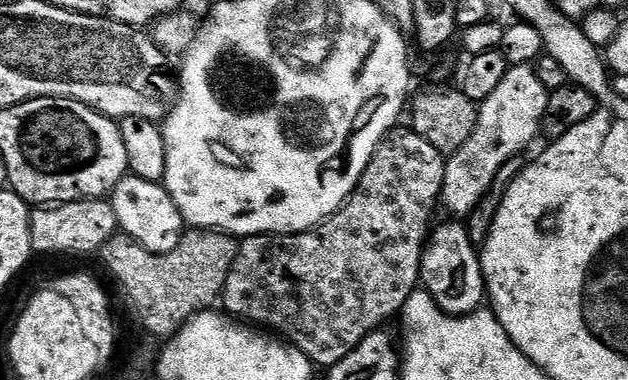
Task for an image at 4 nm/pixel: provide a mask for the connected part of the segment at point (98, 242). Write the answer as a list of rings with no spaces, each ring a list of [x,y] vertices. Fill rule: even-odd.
[[[103,198],[68,201],[66,204],[43,206],[32,212],[32,248],[42,253],[92,253],[117,234],[119,224],[111,202]]]

